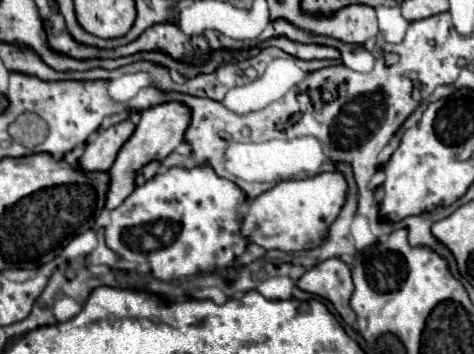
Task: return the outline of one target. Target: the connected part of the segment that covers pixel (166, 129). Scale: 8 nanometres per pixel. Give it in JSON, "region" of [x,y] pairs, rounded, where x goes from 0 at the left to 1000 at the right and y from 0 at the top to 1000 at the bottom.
{"region":[[[346,291],[316,302],[295,325],[295,347],[283,364],[278,387],[257,410],[236,477],[232,477],[232,517],[228,517],[228,545],[224,545],[224,590],[245,590],[278,534],[287,534],[287,489],[312,466],[316,455],[342,455],[350,449],[384,398],[388,398],[388,370],[401,347],[401,308],[380,297],[380,291]]]}

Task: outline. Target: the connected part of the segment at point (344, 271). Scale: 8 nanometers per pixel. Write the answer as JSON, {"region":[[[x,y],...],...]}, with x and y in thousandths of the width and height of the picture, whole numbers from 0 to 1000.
{"region":[[[688,732],[646,766],[629,799],[637,822],[650,822],[658,833],[671,833],[679,845],[692,845],[713,890],[726,901],[730,918],[751,912],[751,884],[738,867],[738,833],[743,833],[743,771],[738,754],[717,732]]]}

